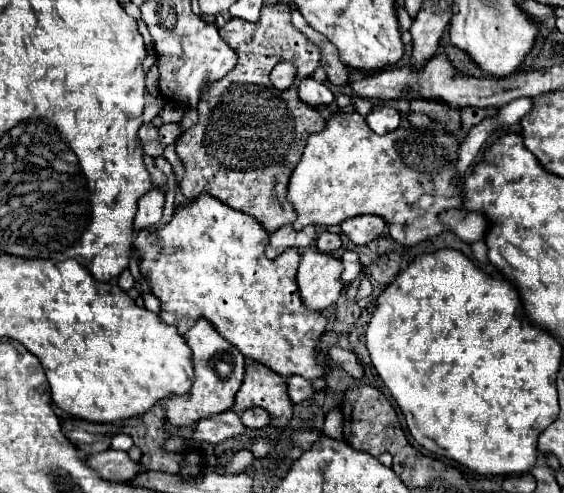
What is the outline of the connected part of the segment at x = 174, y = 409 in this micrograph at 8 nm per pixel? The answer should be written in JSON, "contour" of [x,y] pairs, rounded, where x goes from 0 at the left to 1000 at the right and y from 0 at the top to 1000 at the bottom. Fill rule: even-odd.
{"contour":[[[353,645],[328,686],[342,710],[346,771],[332,799],[307,799],[296,807],[296,852],[310,864],[335,864],[353,848],[406,832],[434,755],[434,722],[417,702],[410,702],[410,694],[402,694],[367,645]]]}

